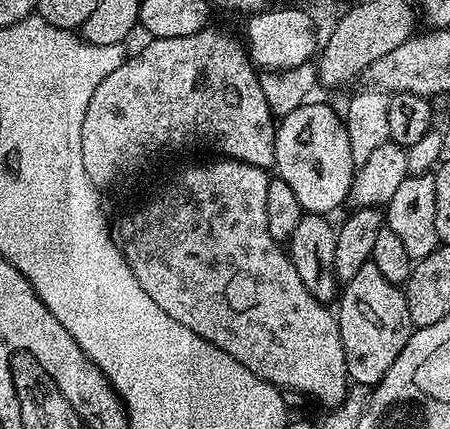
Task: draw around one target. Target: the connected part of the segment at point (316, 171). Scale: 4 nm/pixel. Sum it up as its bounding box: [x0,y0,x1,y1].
[275,103,357,216]

